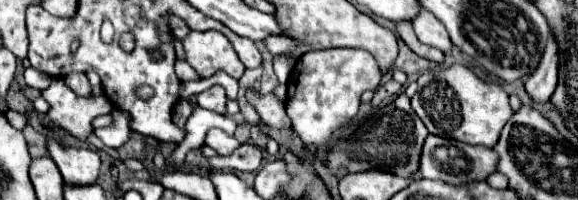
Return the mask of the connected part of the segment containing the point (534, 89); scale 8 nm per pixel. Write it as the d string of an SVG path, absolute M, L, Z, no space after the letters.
M550 29L544 55L536 71L526 79L524 87L534 101L548 101L558 83L558 41Z

